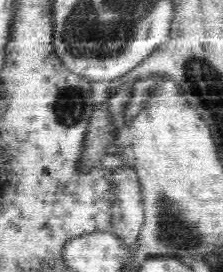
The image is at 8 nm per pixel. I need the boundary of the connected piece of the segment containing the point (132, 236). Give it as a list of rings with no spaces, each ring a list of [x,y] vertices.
[[[133,165],[115,169],[118,179],[119,202],[115,207],[115,226],[112,232],[135,247],[139,228],[143,224],[143,206],[139,183]]]

